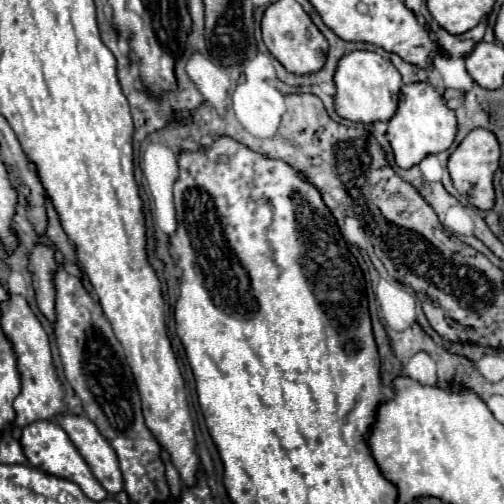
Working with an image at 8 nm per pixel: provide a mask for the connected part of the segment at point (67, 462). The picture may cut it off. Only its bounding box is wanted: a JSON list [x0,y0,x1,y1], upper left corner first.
[22,421,108,499]

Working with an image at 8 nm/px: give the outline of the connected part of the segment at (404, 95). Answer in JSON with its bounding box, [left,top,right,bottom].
[388,83,456,169]

